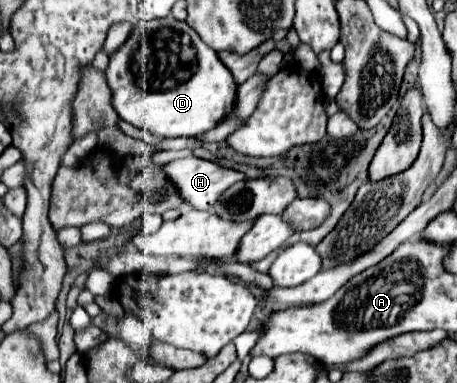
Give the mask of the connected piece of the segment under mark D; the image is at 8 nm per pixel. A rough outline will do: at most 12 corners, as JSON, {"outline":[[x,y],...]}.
{"outline":[[174,17],[138,23],[106,67],[122,121],[194,137],[236,83]]}

